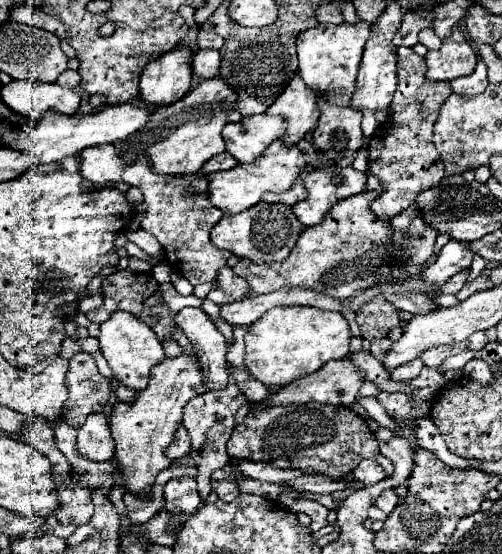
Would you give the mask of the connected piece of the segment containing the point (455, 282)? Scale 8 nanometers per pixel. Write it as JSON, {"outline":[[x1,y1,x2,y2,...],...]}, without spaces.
{"outline":[[466,268,466,270,458,272,456,276,452,276,452,278,450,278,450,282,446,284,446,288,442,290,442,294,444,294,444,292,448,292,448,294,450,294,450,292,452,292,452,294,456,294,456,292,464,286,464,282,466,282,466,278,468,278,468,272,470,272,470,270]]}

